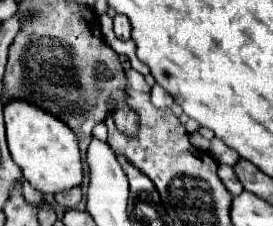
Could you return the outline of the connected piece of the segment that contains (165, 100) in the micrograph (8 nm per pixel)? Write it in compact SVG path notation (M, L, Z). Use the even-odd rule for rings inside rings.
M153 85L153 89L151 89L151 103L155 107L171 107L173 105L173 97L167 91L163 91L159 85Z

